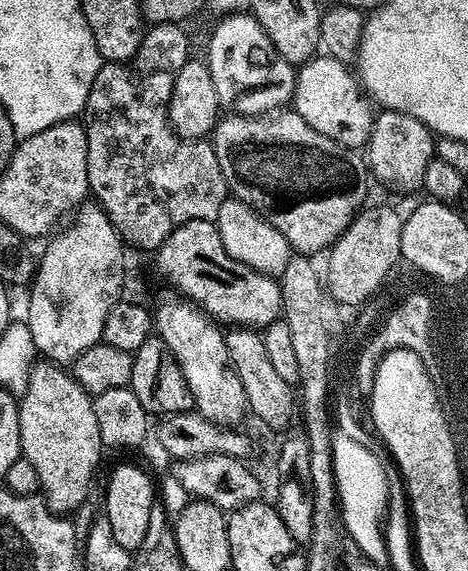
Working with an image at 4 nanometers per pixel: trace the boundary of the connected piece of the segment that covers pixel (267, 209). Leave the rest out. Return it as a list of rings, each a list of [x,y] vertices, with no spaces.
[[[284,108],[259,116],[221,117],[214,131],[214,145],[231,197],[253,206],[268,223],[278,228],[278,232],[282,232],[282,236],[286,236],[297,255],[316,256],[319,250],[327,251],[369,201],[367,161],[357,151],[330,140],[330,136],[314,132],[295,109]]]

